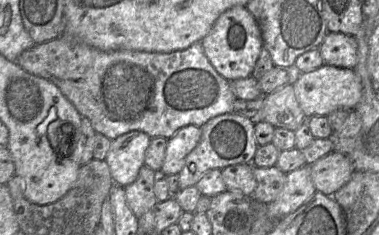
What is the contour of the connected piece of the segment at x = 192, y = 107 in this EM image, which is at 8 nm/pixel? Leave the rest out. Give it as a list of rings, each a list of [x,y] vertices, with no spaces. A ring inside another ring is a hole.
[[[61,35],[23,51],[16,63],[28,73],[55,84],[79,114],[91,122],[96,133],[110,140],[130,131],[141,131],[151,138],[169,139],[184,126],[203,127],[214,117],[232,113],[236,100],[230,83],[211,65],[201,43],[169,53],[130,50],[104,52]]]

